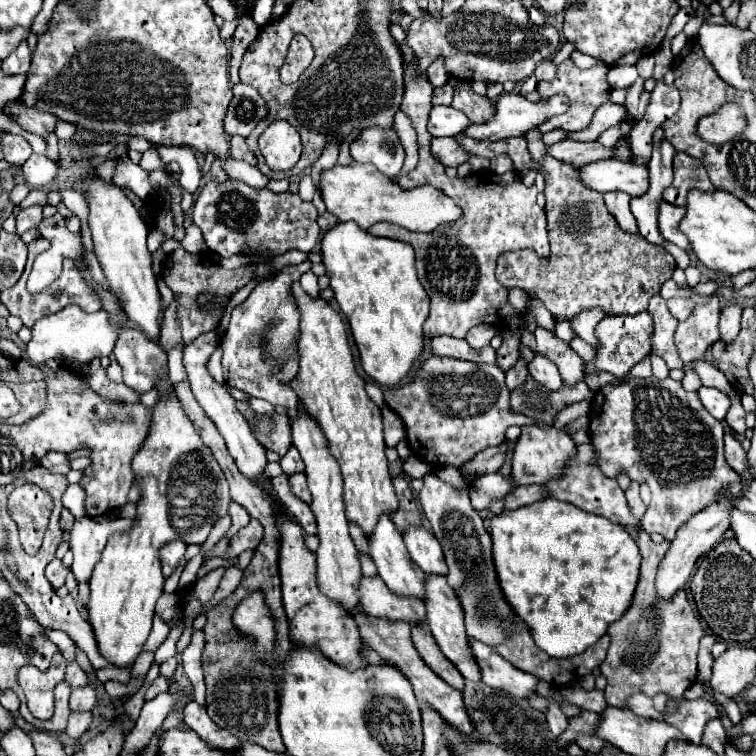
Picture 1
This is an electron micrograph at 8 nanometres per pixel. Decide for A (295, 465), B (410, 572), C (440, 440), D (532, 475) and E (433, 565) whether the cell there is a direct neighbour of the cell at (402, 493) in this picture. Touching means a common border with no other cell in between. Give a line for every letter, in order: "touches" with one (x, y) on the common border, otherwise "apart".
A: apart
B: touches (395, 524)
C: apart
D: apart
E: touches (410, 524)

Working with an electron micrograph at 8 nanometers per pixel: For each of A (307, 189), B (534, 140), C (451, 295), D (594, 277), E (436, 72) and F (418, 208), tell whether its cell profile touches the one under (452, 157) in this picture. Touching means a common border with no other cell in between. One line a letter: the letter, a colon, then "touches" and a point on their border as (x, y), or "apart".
A: apart
B: apart
C: touches (433, 155)
D: touches (460, 146)
E: apart
F: apart

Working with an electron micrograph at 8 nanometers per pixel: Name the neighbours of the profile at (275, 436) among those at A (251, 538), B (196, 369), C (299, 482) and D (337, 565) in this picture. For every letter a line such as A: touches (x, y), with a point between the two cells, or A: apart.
A: apart
B: touches (255, 436)
C: apart
D: touches (290, 432)

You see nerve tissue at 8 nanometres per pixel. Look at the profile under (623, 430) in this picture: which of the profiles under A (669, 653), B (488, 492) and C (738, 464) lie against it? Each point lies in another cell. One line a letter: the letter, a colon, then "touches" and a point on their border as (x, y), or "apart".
A: touches (644, 530)
B: apart
C: touches (725, 457)

